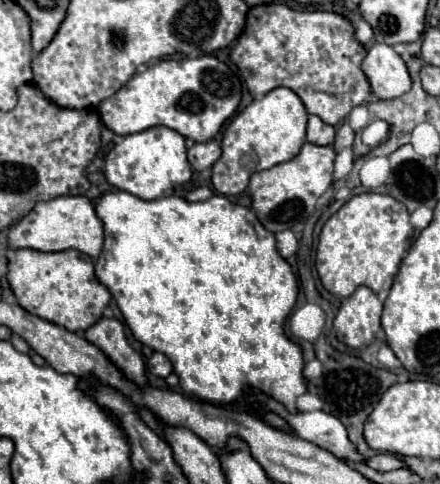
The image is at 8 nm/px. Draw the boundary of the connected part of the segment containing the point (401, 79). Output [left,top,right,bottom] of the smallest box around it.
[362,43,412,99]

